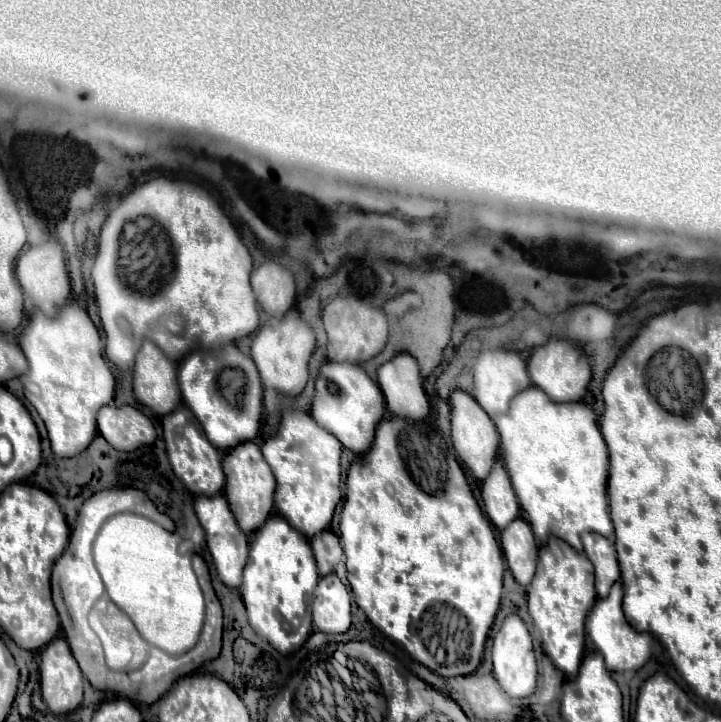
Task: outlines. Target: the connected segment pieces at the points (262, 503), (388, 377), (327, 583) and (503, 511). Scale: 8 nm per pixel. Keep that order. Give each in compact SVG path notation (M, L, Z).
M254 442L240 444L240 446L232 448L230 452L226 452L226 456L222 460L222 468L224 468L224 476L226 476L224 494L226 494L232 514L236 516L240 530L256 532L256 528L260 528L260 524L264 524L264 520L268 520L268 516L272 514L272 508L274 508L276 480L272 476L272 470L268 468L260 448Z
M396 354L378 368L378 384L386 398L386 406L394 416L404 420L424 420L430 404L422 386L420 368L408 354Z
M336 574L320 578L312 602L314 626L324 634L344 634L350 628L350 596Z
M496 462L490 476L484 480L482 498L484 510L498 530L504 530L512 520L520 516L520 506L502 462Z

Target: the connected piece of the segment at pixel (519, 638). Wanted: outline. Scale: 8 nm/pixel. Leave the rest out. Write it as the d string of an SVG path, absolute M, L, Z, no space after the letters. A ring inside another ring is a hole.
M508 616L500 628L500 632L494 638L492 646L492 662L494 662L494 676L502 690L512 698L526 698L536 690L536 658L532 650L532 638L528 634L526 624L516 616Z

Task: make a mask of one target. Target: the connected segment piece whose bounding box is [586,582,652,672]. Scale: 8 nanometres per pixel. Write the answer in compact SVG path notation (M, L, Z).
M616 582L608 594L608 598L598 598L594 608L586 618L586 634L590 636L594 650L602 654L606 668L610 672L636 672L640 670L652 654L652 636L646 632L636 632L624 612L622 612L622 584Z

